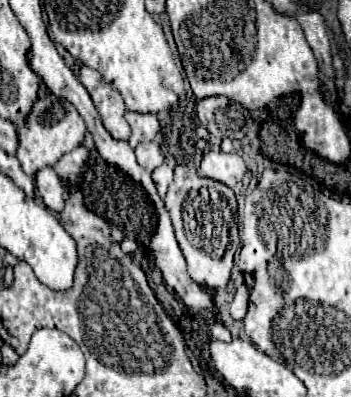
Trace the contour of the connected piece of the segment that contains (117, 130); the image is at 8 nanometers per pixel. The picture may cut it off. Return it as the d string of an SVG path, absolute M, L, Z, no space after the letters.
M88 66L80 68L78 78L84 84L84 88L90 92L94 106L100 114L100 120L102 120L104 128L112 134L112 138L114 140L128 140L130 126L124 120L124 100L122 100L120 92L110 88L110 84L106 84L102 80L102 76Z

